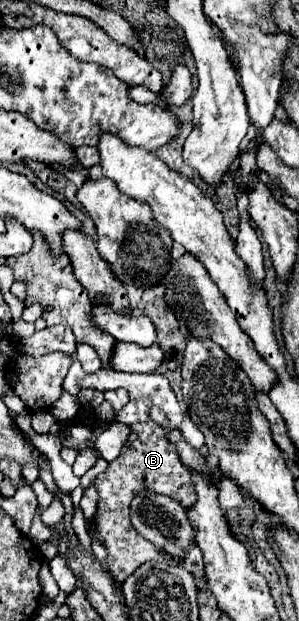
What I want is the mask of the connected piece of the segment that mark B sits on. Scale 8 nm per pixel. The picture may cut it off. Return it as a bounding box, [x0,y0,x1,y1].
[96,424,196,582]

